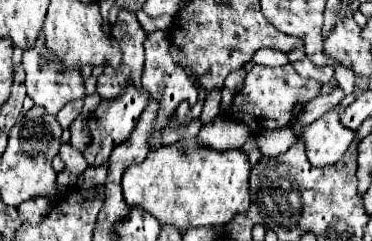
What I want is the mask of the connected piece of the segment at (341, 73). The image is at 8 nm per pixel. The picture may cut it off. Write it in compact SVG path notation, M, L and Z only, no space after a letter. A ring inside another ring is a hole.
M335 67L335 77L337 77L337 83L343 87L346 95L353 93L353 89L355 89L355 77L353 77L353 73L349 69Z

